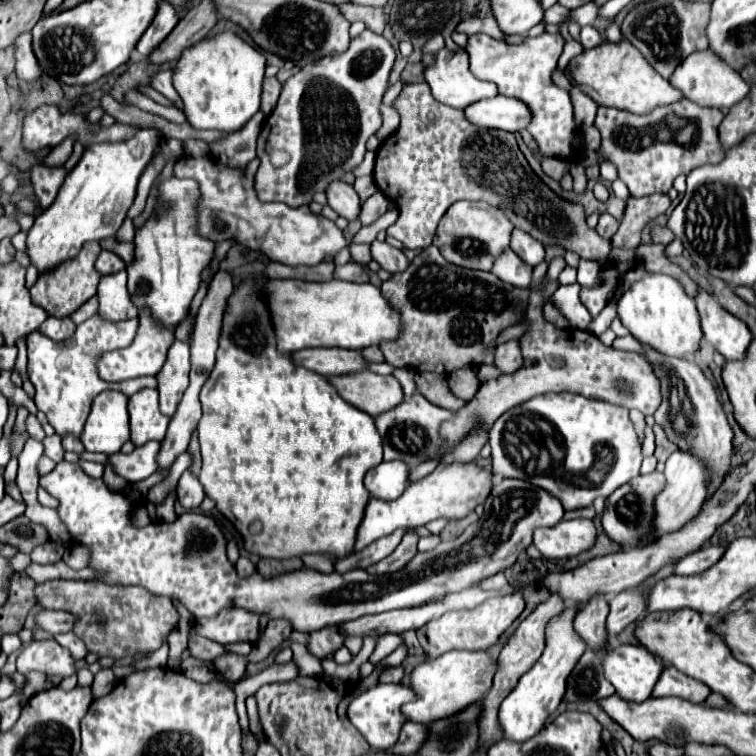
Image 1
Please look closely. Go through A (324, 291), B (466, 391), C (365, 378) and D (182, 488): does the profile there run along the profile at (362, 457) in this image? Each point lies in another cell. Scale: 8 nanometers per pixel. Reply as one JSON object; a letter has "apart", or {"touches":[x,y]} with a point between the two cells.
{"A":{"touches":[273,322]},"B":"apart","C":{"touches":[347,401]},"D":{"touches":[201,485]}}

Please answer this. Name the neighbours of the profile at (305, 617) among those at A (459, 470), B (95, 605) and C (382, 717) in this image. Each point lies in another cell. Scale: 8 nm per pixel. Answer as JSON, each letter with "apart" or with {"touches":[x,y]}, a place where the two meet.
{"A":{"touches":[489,491]},"B":{"touches":[137,586]},"C":"apart"}

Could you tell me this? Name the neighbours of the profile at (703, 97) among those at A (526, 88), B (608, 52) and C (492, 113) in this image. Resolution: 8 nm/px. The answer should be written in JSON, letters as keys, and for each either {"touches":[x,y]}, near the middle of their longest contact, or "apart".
{"A":"apart","B":{"touches":[677,88]},"C":"apart"}

